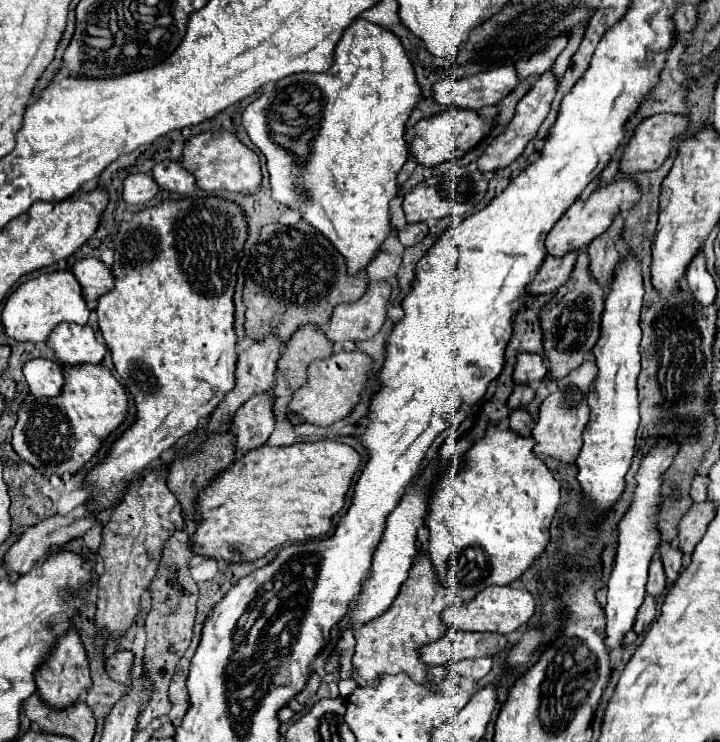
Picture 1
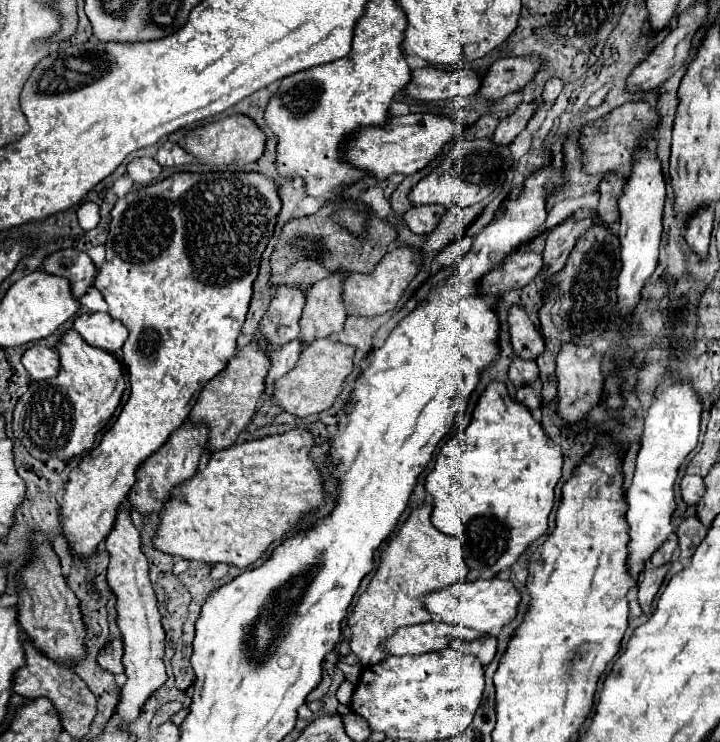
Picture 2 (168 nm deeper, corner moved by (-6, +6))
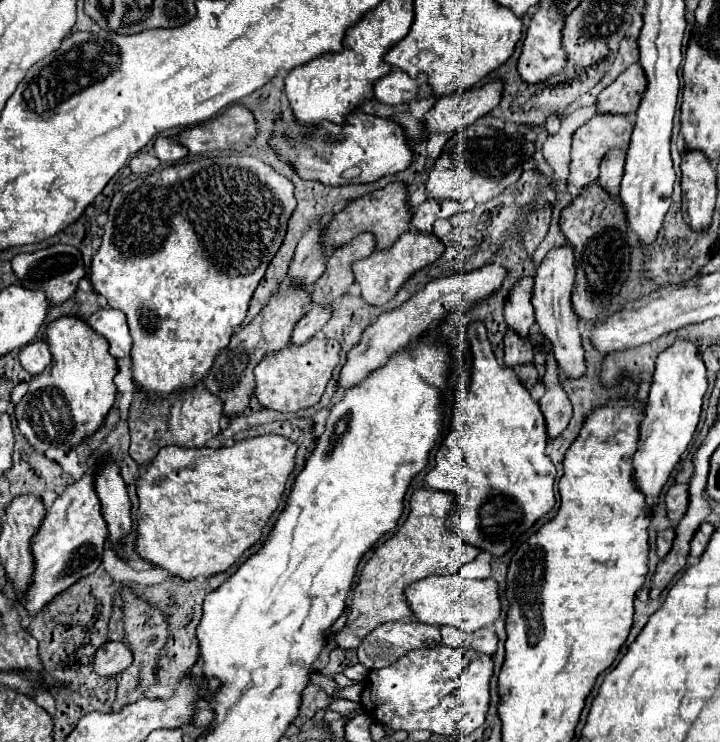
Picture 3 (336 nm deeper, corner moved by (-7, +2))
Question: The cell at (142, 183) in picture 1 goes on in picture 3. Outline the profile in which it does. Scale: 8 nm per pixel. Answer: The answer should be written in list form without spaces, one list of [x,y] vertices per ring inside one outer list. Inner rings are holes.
[[[138,154],[138,156],[134,156],[134,158],[130,160],[128,166],[130,166],[130,170],[132,170],[134,174],[144,176],[144,174],[156,172],[156,170],[160,168],[160,160],[158,160],[156,156],[152,156],[152,154]]]

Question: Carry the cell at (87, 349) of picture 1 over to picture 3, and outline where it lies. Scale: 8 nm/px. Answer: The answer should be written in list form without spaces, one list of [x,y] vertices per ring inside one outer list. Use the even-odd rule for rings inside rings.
[[[100,308],[96,310],[86,324],[100,334],[102,338],[108,340],[110,344],[110,354],[114,358],[126,358],[130,356],[130,334],[128,334],[128,324],[126,316],[120,310],[112,308]]]

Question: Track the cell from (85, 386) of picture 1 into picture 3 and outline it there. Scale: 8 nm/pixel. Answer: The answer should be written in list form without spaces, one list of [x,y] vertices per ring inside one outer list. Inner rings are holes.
[[[64,316],[54,320],[46,328],[46,342],[36,340],[20,352],[24,370],[34,378],[30,380],[28,394],[16,404],[18,430],[40,454],[44,454],[50,446],[70,452],[104,426],[116,398],[114,376],[118,372],[118,364],[116,358],[110,356],[108,344],[104,344],[104,340],[100,340],[94,332],[88,332],[84,320],[78,318]]]

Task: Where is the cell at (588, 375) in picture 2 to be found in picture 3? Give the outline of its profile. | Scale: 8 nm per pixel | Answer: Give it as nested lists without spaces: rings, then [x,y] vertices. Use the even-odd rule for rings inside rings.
[[[566,244],[566,246],[552,248],[536,270],[532,304],[534,304],[534,312],[536,312],[536,322],[542,330],[542,334],[552,342],[558,368],[566,374],[566,378],[578,380],[586,374],[586,356],[584,356],[582,336],[578,332],[578,320],[576,320],[572,306],[570,306],[572,286],[574,286],[574,252],[572,252],[572,246]]]

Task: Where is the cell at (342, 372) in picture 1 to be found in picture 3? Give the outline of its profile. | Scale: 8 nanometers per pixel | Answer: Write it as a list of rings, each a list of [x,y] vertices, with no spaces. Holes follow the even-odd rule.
[[[312,338],[300,348],[286,346],[272,356],[266,356],[254,370],[256,398],[264,408],[278,412],[298,412],[320,402],[334,368],[340,364],[340,342],[328,338]]]

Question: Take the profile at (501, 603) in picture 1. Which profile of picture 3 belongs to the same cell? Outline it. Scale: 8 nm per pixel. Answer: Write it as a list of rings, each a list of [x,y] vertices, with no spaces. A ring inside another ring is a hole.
[[[460,574],[428,576],[408,586],[406,598],[418,622],[434,624],[434,626],[454,626],[462,632],[476,632],[478,628],[492,626],[502,612],[498,584],[494,578],[466,580]]]

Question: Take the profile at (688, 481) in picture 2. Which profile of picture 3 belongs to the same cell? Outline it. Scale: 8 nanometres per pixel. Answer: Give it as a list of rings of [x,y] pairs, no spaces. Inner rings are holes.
[[[674,484],[668,492],[666,492],[666,508],[668,508],[668,518],[678,524],[686,510],[688,510],[688,502],[690,502],[690,494],[688,494],[688,484]]]

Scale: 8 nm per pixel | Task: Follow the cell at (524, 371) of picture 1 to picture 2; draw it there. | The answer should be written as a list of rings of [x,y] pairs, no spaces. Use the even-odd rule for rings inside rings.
[[[521,306],[509,308],[509,334],[515,356],[523,360],[535,360],[545,348],[543,336],[537,332],[535,324]]]

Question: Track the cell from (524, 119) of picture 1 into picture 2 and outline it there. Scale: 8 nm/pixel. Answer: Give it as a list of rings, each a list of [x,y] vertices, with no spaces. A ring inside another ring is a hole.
[[[523,102],[511,116],[503,118],[495,130],[495,142],[497,144],[511,144],[515,136],[527,126],[529,118],[535,112],[535,102]]]

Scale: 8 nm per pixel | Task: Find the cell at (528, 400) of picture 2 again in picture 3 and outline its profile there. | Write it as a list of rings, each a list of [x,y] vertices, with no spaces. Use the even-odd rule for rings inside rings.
[[[524,364],[524,366],[520,366],[516,372],[518,372],[522,384],[524,384],[528,390],[532,390],[534,384],[538,384],[538,370],[536,370],[534,364]]]

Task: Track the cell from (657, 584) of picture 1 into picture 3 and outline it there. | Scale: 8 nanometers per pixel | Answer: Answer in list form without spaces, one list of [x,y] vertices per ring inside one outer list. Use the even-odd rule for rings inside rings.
[[[666,528],[666,530],[658,532],[656,544],[658,544],[658,558],[664,558],[672,548],[672,528]]]

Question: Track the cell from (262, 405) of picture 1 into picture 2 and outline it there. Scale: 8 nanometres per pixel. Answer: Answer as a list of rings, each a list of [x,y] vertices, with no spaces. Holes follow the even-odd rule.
[[[295,338],[295,340],[291,340],[271,352],[271,368],[269,368],[267,384],[265,384],[267,386],[265,390],[269,396],[273,396],[273,380],[281,378],[285,372],[289,372],[297,364],[301,348],[303,348],[303,340]]]

